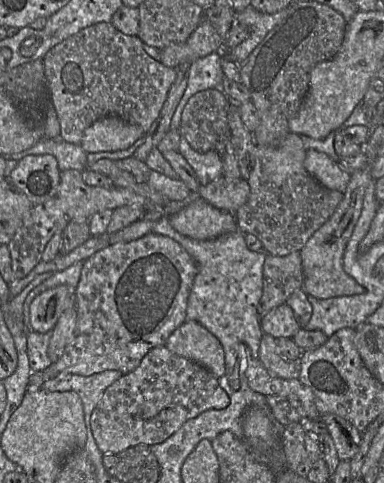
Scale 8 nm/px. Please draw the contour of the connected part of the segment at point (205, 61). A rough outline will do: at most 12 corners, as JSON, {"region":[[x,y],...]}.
{"region":[[223,49],[190,64],[187,86],[170,129],[179,130],[182,111],[194,94],[222,89]]}

